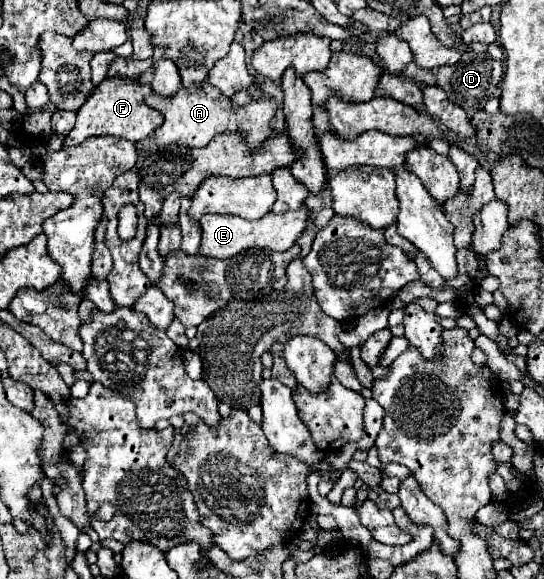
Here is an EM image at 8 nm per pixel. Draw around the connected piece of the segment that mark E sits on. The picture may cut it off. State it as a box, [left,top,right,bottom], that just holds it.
[200,205,310,259]

